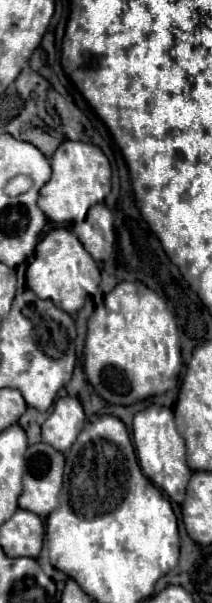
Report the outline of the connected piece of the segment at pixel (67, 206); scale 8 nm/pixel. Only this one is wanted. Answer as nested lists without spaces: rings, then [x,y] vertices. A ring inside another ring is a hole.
[[[64,140],[50,158],[52,178],[40,190],[38,206],[54,223],[78,223],[86,218],[90,206],[104,202],[110,192],[110,162],[104,152],[86,142]]]

